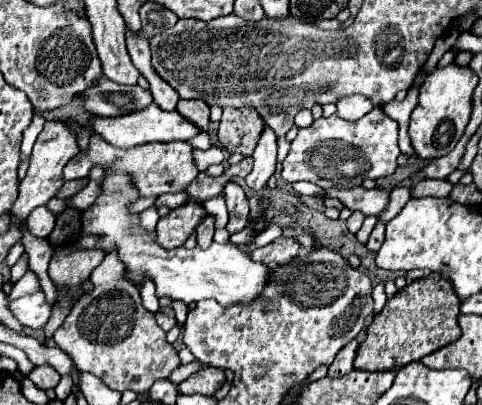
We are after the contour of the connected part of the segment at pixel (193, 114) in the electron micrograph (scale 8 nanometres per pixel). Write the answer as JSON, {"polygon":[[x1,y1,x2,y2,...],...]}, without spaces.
{"polygon":[[179,99,177,111,187,117,191,123,195,123,199,129,207,131,209,125,209,107,203,101,191,101,191,99]]}

